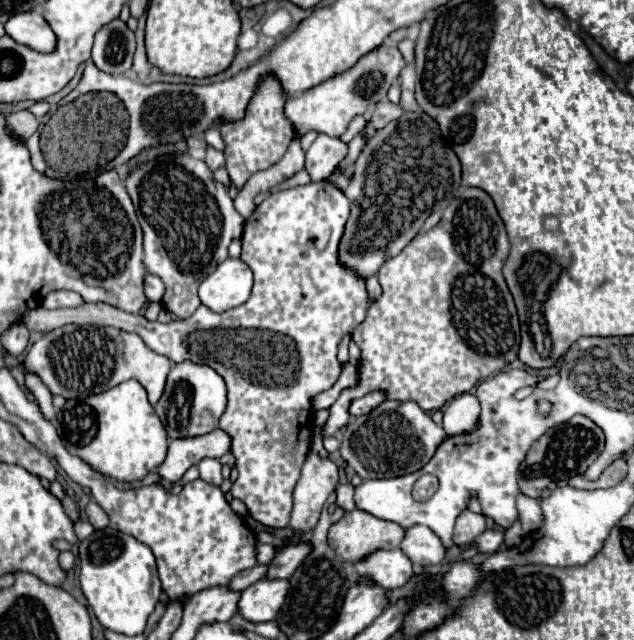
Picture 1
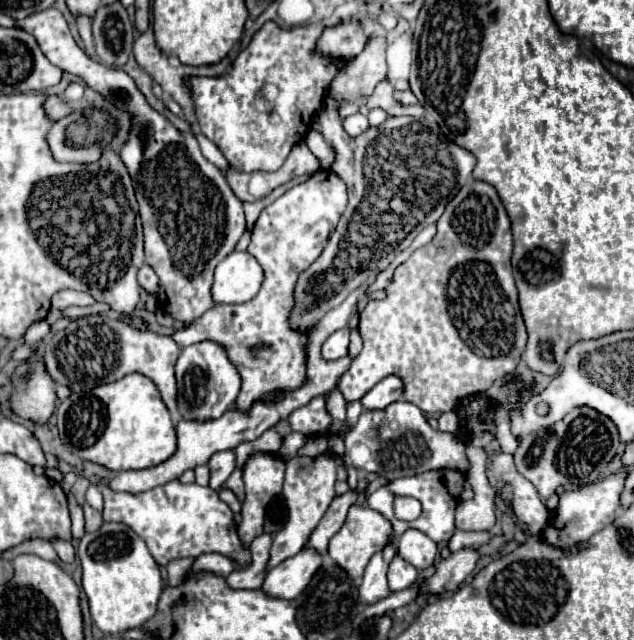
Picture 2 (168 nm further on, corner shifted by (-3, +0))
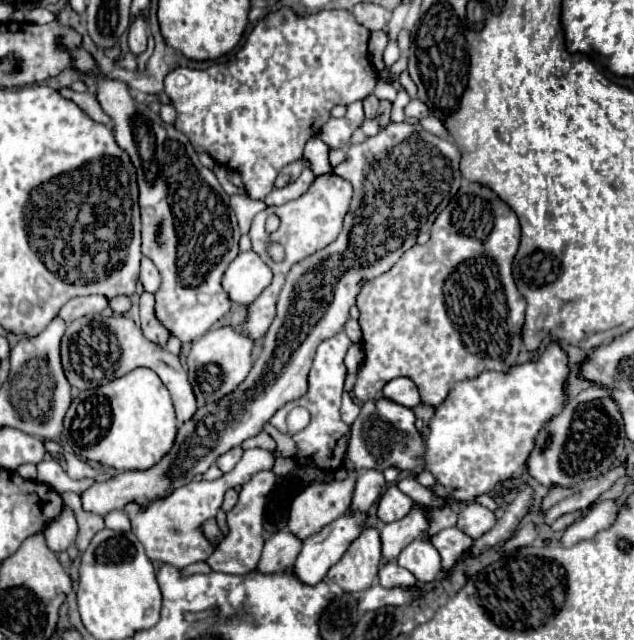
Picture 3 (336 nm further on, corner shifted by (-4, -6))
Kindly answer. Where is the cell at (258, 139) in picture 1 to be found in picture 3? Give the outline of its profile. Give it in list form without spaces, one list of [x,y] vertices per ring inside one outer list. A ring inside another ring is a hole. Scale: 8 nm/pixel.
[[[283,6],[255,24],[245,46],[229,62],[213,64],[207,70],[179,66],[165,76],[165,94],[177,110],[175,128],[191,140],[197,152],[207,152],[221,166],[237,170],[249,198],[263,200],[275,188],[279,170],[303,158],[303,146],[321,132],[333,106],[363,100],[373,92],[377,72],[371,64],[367,42],[369,32],[349,10],[321,10],[299,16],[293,8]]]

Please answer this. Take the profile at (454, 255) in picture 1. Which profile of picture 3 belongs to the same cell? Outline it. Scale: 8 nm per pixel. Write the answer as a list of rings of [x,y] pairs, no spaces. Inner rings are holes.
[[[463,182],[459,192],[451,198],[447,208],[433,222],[429,242],[423,244],[423,246],[409,248],[389,272],[381,274],[381,276],[377,276],[377,278],[373,278],[373,280],[369,280],[369,282],[365,282],[361,286],[361,292],[357,294],[357,302],[355,302],[355,306],[359,308],[359,326],[363,330],[361,344],[363,344],[363,352],[365,352],[365,360],[363,360],[363,366],[359,368],[357,384],[355,384],[355,396],[361,402],[377,400],[381,396],[381,392],[383,392],[383,386],[389,380],[399,378],[399,376],[407,376],[417,384],[423,404],[439,406],[445,400],[447,392],[459,380],[479,376],[479,372],[485,372],[485,370],[507,372],[507,368],[511,368],[511,364],[517,362],[517,354],[519,354],[519,346],[521,346],[521,328],[523,328],[523,322],[525,322],[525,300],[523,300],[523,296],[519,294],[519,290],[517,290],[517,286],[513,282],[511,262],[513,262],[515,252],[519,248],[519,234],[521,234],[519,232],[519,220],[517,220],[515,212],[491,188],[487,188],[483,184],[477,184],[477,182]]]

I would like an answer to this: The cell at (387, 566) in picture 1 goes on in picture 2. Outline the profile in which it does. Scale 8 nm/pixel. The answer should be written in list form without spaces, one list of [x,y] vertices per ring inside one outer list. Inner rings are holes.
[[[396,554],[390,562],[390,568],[388,568],[388,584],[390,584],[390,590],[392,592],[398,592],[398,590],[406,590],[414,584],[414,580],[418,578],[418,570],[406,562],[404,558],[400,558],[400,554]]]

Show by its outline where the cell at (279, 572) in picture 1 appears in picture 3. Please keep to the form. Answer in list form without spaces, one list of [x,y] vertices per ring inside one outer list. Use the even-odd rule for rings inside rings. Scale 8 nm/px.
[[[365,470],[355,486],[355,496],[351,502],[351,508],[363,508],[367,512],[381,496],[385,486],[385,476],[379,470]]]

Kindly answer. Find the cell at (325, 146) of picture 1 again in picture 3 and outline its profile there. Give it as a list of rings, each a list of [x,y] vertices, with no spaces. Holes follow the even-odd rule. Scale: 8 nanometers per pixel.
[[[311,138],[305,146],[305,160],[309,162],[309,168],[313,170],[315,176],[319,174],[329,174],[331,164],[329,164],[329,148],[321,138]]]

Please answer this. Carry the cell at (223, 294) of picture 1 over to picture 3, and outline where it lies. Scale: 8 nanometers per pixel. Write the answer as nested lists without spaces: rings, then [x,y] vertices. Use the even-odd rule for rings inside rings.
[[[253,250],[241,252],[223,276],[223,288],[229,298],[239,304],[251,304],[269,284],[273,272]]]

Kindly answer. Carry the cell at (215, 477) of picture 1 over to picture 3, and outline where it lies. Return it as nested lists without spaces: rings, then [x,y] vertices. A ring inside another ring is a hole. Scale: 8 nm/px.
[[[235,446],[235,448],[231,448],[229,452],[225,452],[223,456],[217,458],[217,466],[223,472],[231,472],[235,468],[235,464],[241,460],[241,454],[243,454],[243,448],[241,446]]]

